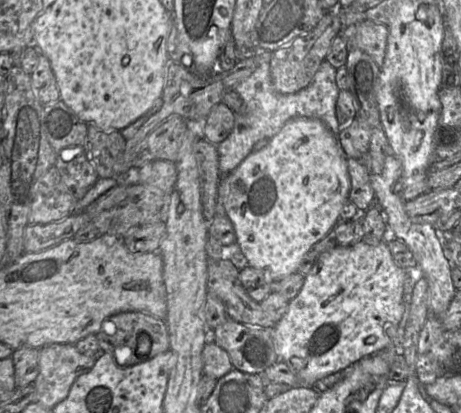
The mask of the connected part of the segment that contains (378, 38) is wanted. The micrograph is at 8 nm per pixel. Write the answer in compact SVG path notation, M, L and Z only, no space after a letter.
M364 21L345 28L339 34L346 38L347 49L349 44L355 45L371 56L376 65L382 66L388 37L388 27L386 25Z

